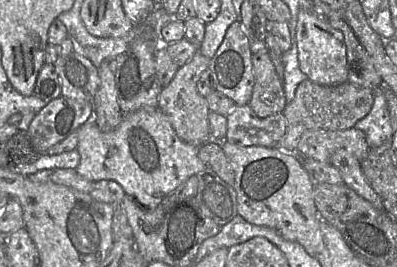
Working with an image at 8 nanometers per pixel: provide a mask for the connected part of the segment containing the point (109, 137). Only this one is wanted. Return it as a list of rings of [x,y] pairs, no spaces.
[[[141,109],[133,113],[123,115],[120,124],[110,132],[102,132],[96,125],[95,121],[90,120],[80,126],[77,129],[78,133],[78,145],[76,150],[80,155],[80,163],[75,169],[77,174],[92,182],[97,182],[101,180],[113,180],[117,182],[123,189],[124,193],[135,200],[139,207],[146,210],[155,209],[161,201],[170,193],[174,192],[178,187],[180,187],[185,181],[187,181],[191,176],[197,175],[199,172],[207,167],[198,157],[198,148],[196,146],[190,145],[182,141],[174,131],[172,125],[170,124],[167,117],[159,109]]]

